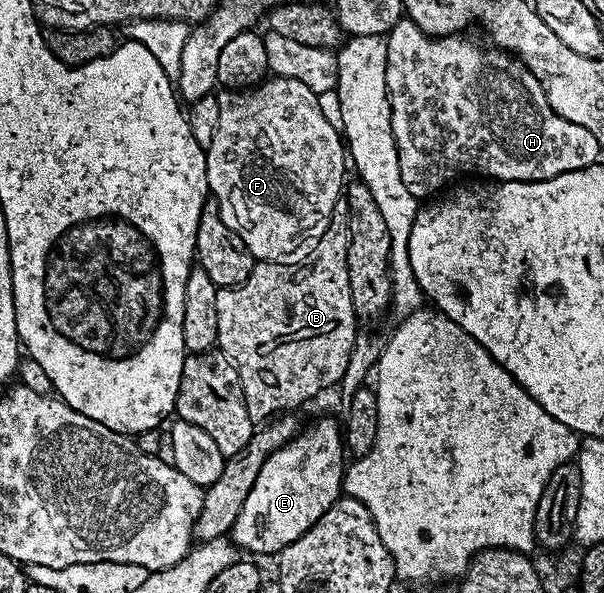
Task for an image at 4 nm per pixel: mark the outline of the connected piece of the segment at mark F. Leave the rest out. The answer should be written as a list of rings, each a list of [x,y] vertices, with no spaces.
[[[277,77],[267,78],[257,87],[249,89],[222,89],[217,92],[218,104],[220,105],[220,121],[216,121],[216,133],[212,137],[210,146],[205,148],[206,152],[206,176],[210,186],[209,194],[213,202],[218,204],[218,211],[222,214],[224,225],[232,229],[244,241],[244,245],[250,250],[251,256],[258,261],[282,261],[287,257],[294,257],[305,243],[313,244],[321,240],[331,230],[330,214],[334,206],[339,206],[340,196],[344,191],[344,178],[342,170],[348,167],[348,155],[344,150],[344,139],[339,128],[330,124],[328,116],[322,112],[318,104],[319,96],[308,85],[300,85],[300,81],[291,79],[279,79]]]

